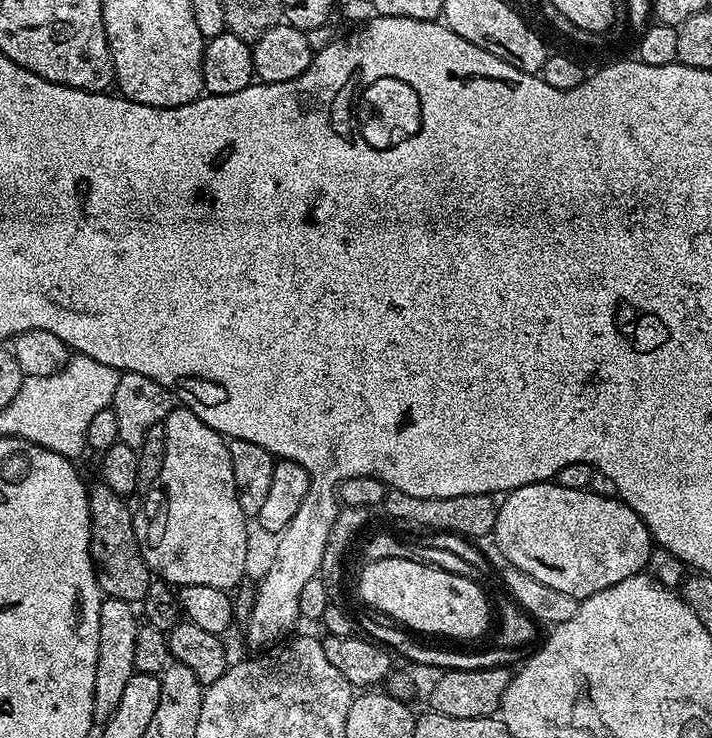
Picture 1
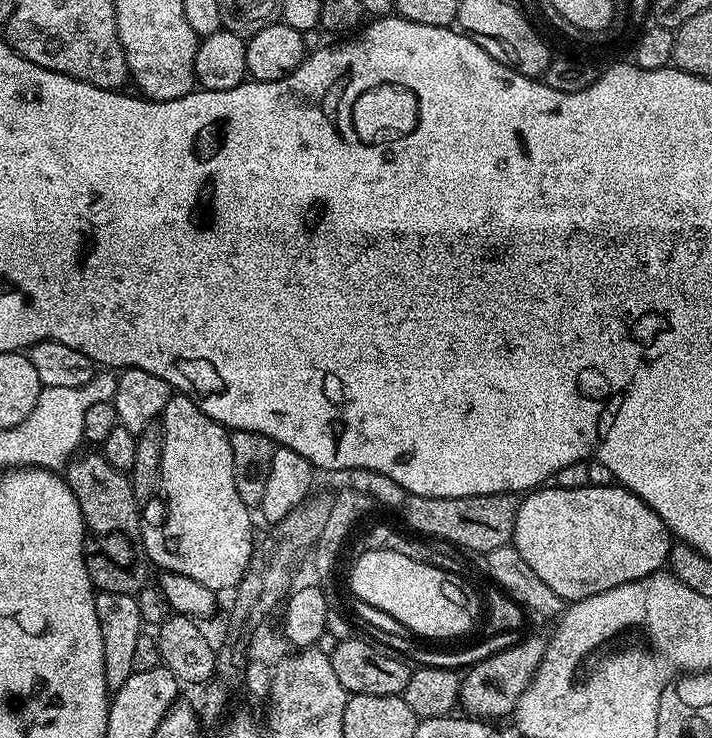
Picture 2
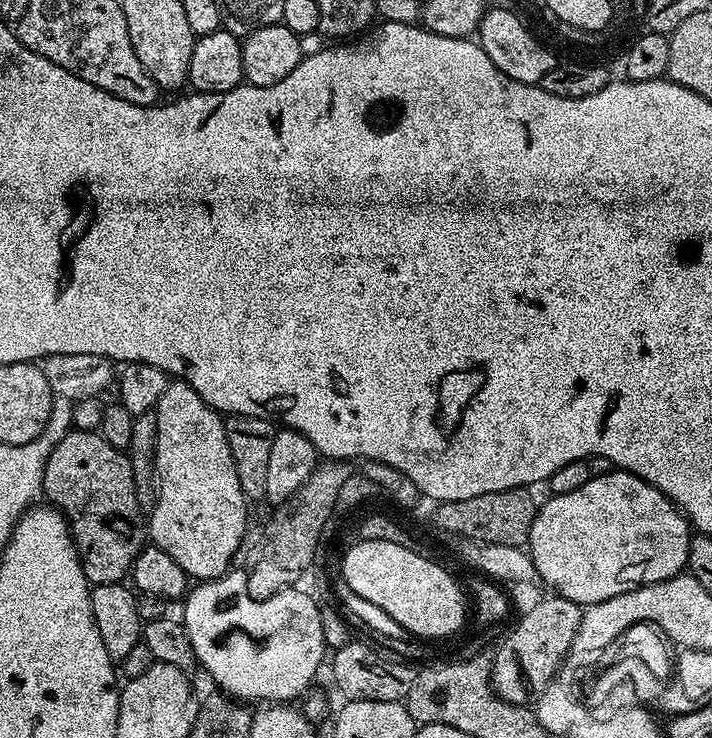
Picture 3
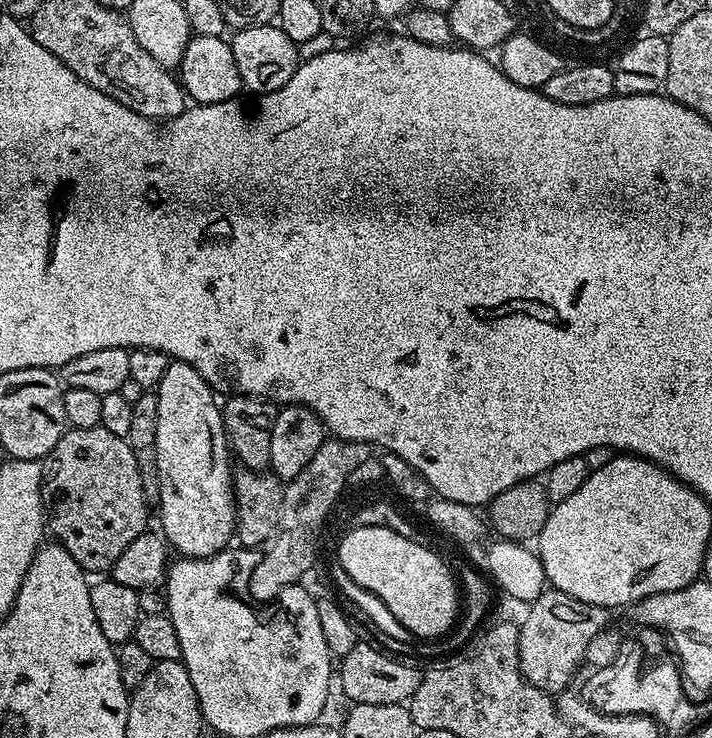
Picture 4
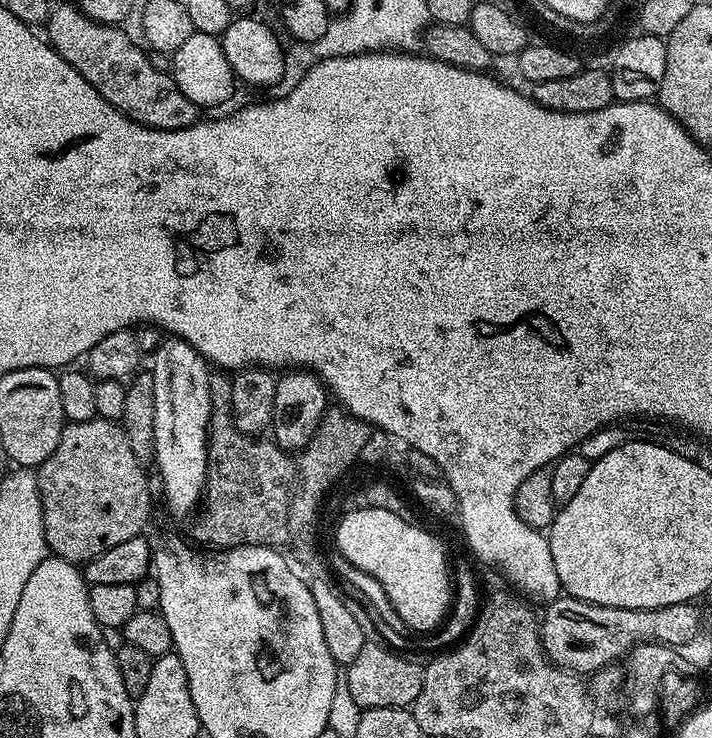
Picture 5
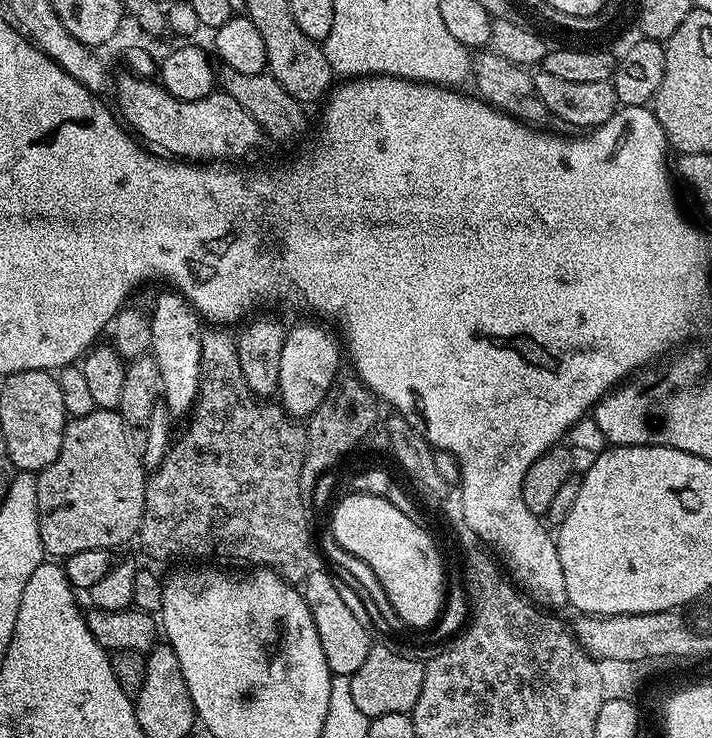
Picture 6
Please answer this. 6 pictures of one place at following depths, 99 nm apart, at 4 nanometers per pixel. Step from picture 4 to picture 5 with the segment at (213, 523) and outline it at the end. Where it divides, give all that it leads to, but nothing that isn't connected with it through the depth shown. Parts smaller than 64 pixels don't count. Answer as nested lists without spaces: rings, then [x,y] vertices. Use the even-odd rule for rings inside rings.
[[[161,339],[150,360],[154,378],[154,468],[160,471],[169,510],[184,516],[201,503],[204,484],[208,481],[208,423],[212,417],[210,382],[213,373],[204,356],[185,340]]]

